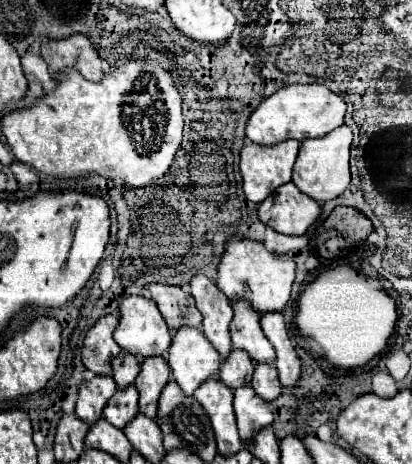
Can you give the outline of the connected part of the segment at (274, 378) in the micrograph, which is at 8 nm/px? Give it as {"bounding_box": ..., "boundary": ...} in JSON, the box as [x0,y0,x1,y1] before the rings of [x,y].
{"bounding_box":[250,365,282,403],"boundary":[[[256,365],[250,385],[266,403],[274,401],[282,393],[282,385],[278,381],[278,371],[274,365]]]}

